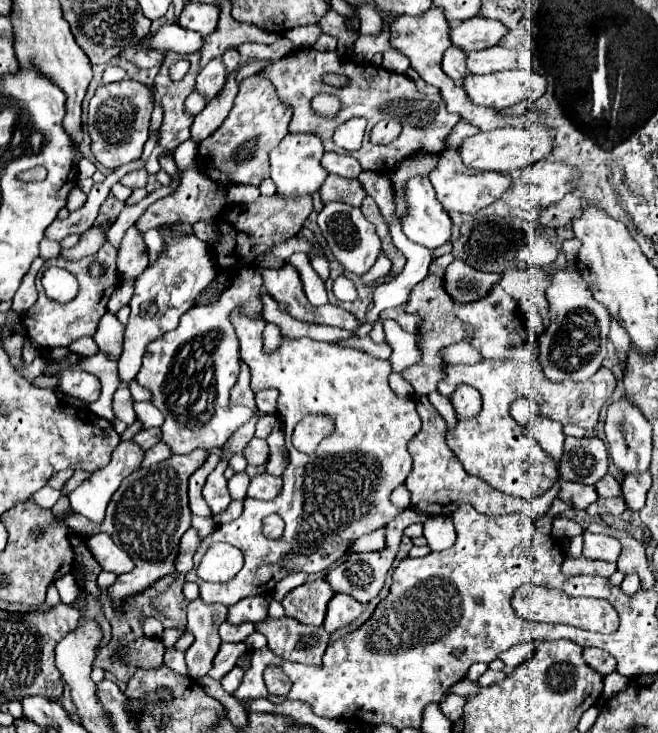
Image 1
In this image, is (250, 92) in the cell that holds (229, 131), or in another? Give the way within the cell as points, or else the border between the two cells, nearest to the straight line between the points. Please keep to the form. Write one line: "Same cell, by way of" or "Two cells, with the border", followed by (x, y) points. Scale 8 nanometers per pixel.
Same cell, by way of (236, 112)

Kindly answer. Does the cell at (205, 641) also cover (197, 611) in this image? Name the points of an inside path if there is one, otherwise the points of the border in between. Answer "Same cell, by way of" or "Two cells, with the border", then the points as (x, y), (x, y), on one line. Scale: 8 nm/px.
Same cell, by way of (202, 633)

